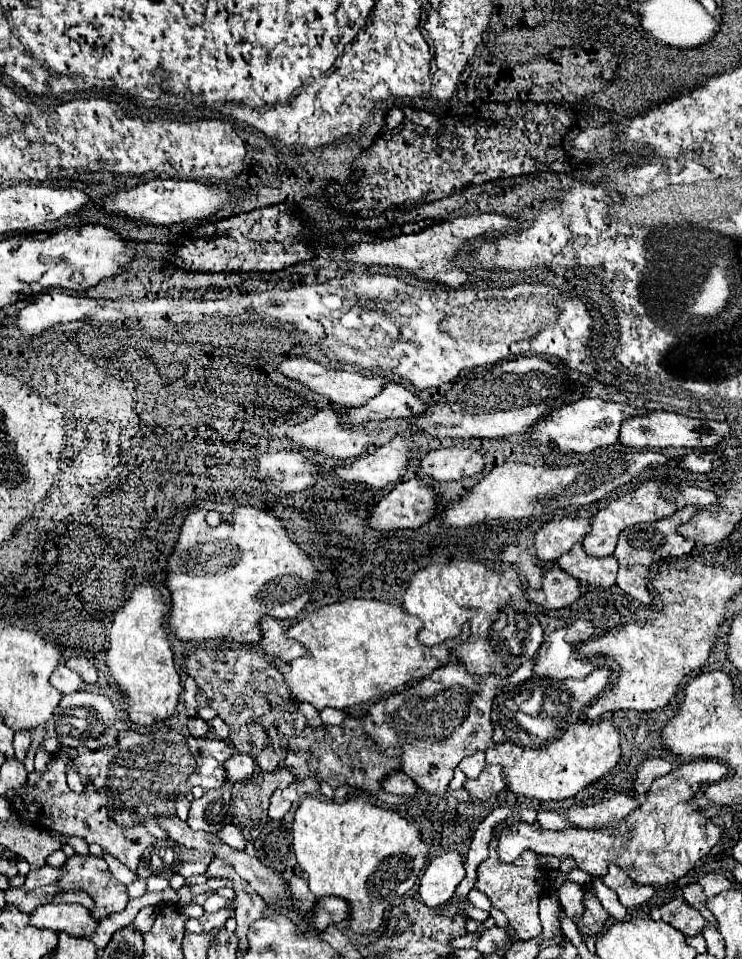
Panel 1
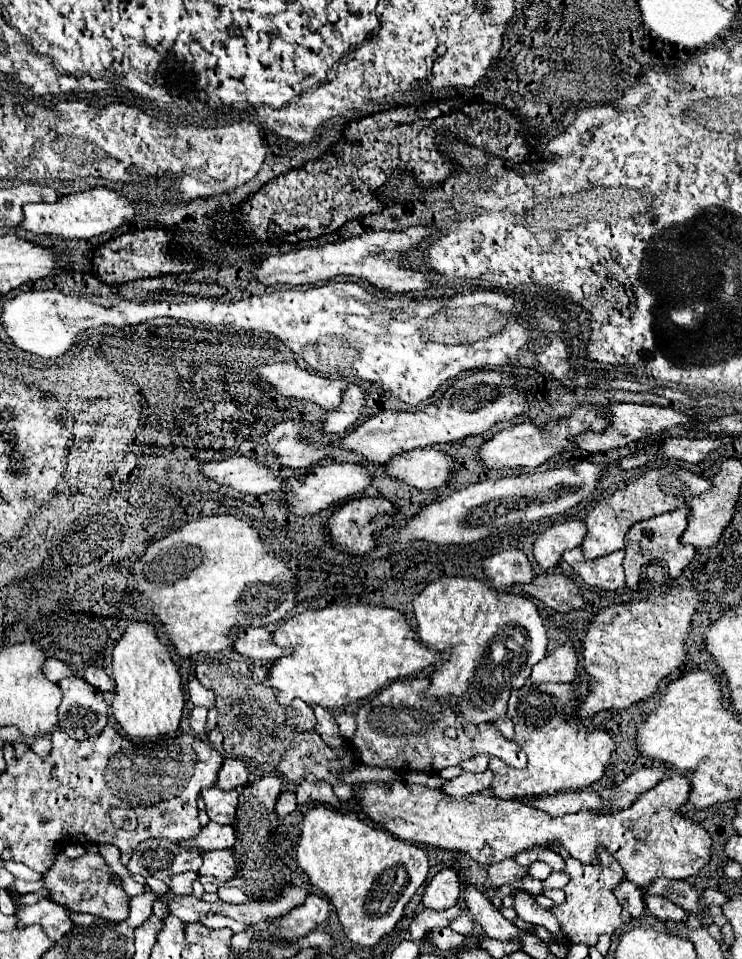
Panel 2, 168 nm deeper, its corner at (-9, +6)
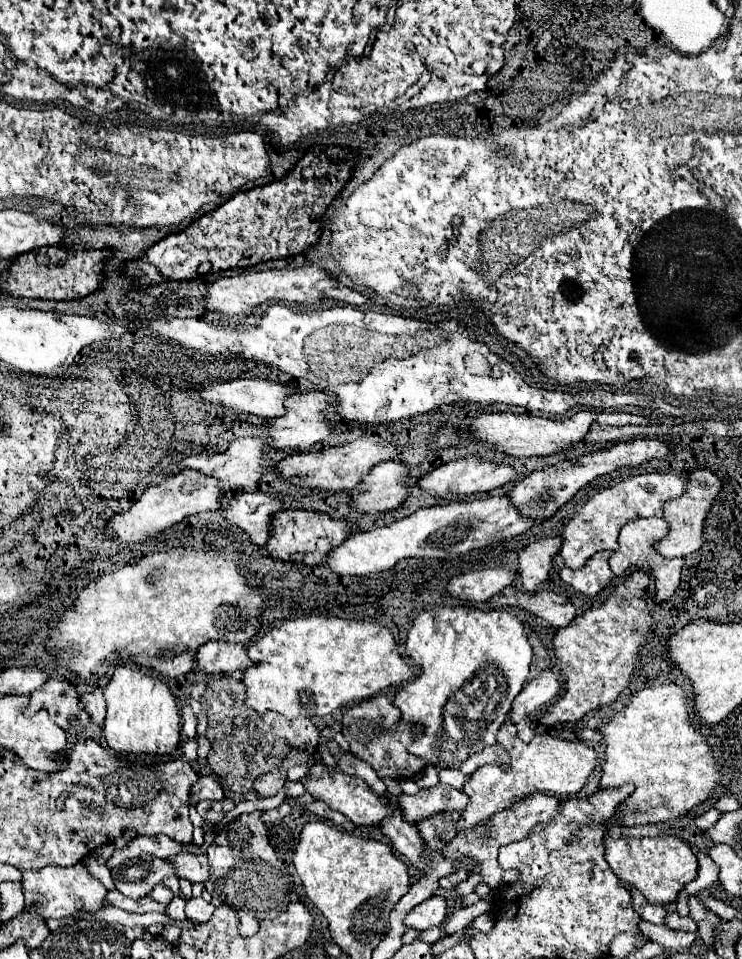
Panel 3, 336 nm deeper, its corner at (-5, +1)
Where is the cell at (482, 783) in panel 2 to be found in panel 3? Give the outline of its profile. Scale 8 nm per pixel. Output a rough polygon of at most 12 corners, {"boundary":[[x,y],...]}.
{"boundary":[[449,785],[399,795],[403,819],[461,811],[469,797]]}

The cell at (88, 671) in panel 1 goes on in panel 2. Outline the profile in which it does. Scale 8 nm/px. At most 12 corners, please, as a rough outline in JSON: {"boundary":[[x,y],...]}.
{"boundary":[[89,666],[83,678],[99,692],[113,692],[105,670]]}

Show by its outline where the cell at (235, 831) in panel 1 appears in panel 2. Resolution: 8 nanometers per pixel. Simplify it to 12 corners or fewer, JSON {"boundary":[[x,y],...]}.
{"boundary":[[203,826],[187,850],[219,850],[235,844],[233,826]]}

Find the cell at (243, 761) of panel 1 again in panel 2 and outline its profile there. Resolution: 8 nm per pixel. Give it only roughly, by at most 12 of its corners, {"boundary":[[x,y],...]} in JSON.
{"boundary":[[229,756],[215,786],[235,790],[247,784],[245,762]]}

